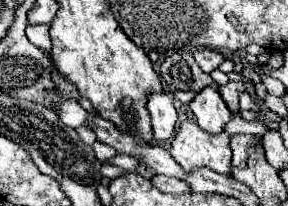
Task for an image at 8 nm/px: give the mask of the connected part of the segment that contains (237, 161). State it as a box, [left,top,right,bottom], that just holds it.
[232,134,262,168]

